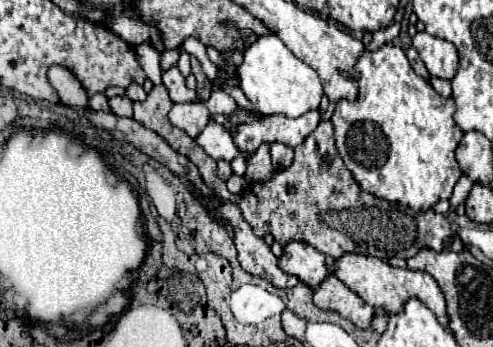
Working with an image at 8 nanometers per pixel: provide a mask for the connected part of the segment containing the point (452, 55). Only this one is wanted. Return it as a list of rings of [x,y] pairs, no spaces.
[[[418,32],[412,38],[412,46],[418,48],[418,54],[432,76],[444,78],[444,80],[454,78],[458,70],[458,52],[454,44],[442,38],[430,36],[428,32]]]

